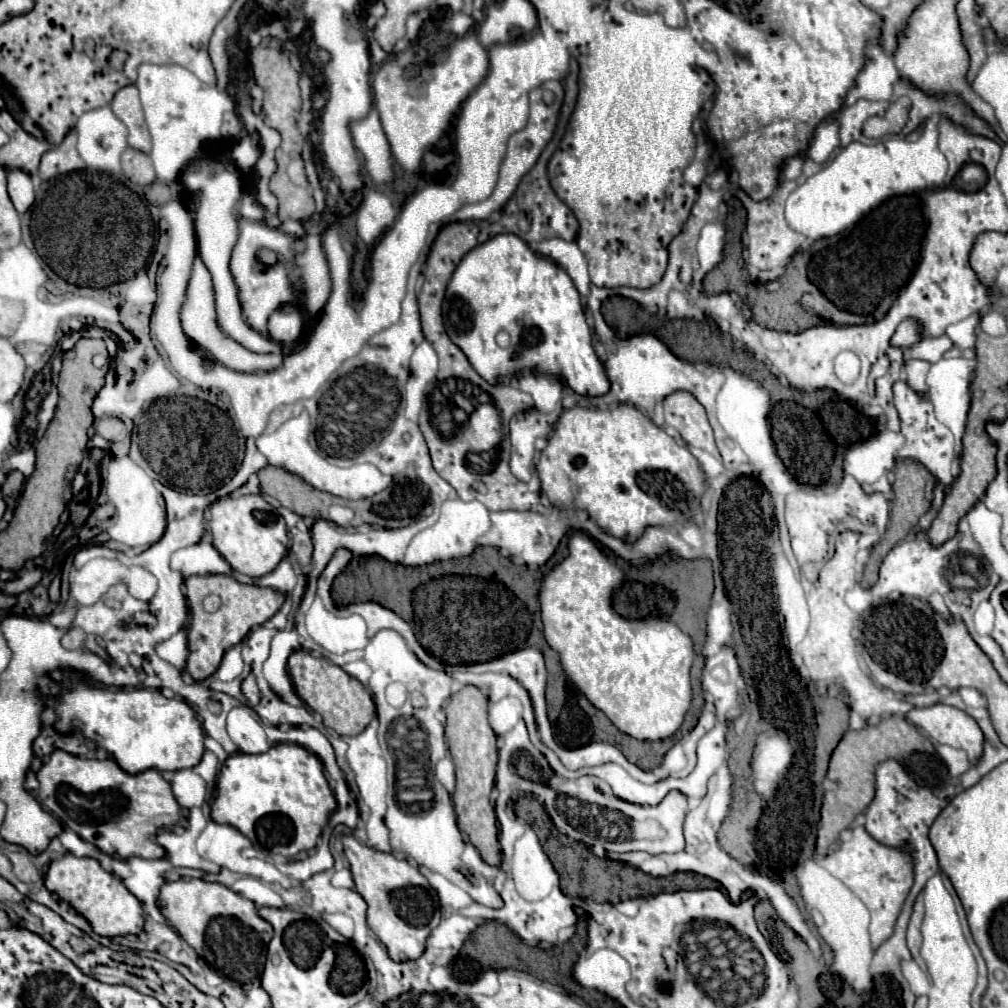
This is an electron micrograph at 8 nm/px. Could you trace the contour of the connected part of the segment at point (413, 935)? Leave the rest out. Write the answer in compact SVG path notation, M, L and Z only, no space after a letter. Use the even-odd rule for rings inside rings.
M343 835L343 849L345 849L345 857L349 861L349 869L353 873L353 881L355 881L355 891L365 899L367 903L367 925L373 929L373 933L377 935L379 941L385 943L389 957L395 961L409 961L409 959L417 959L423 949L425 949L425 939L433 929L433 917L437 913L437 895L431 889L429 881L413 867L409 865L409 861L405 859L395 859L393 853L383 853L377 851L373 847L367 847L363 843L359 843L353 835Z

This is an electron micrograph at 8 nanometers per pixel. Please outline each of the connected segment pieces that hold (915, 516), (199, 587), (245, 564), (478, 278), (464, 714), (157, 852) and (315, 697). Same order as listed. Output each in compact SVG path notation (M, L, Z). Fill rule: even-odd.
M909 459L897 463L897 467L895 467L895 483L893 483L895 499L893 499L893 503L891 503L889 527L887 527L883 539L881 539L881 541L873 547L873 551L871 551L871 557L869 557L867 565L865 565L863 579L861 579L861 585L863 585L863 587L875 585L875 581L877 581L877 577L879 577L879 567L881 567L881 563L883 563L883 557L885 557L899 541L903 541L903 539L911 533L911 529L919 523L919 517L929 511L929 507L931 507L931 499L927 499L927 483L929 483L929 481L933 481L933 475L931 475L925 467L921 467L919 463L909 461Z
M227 575L187 577L185 579L185 597L187 597L187 603L191 605L191 619L189 619L189 633L187 633L189 657L187 657L185 671L193 677L193 681L205 681L207 677L211 677L217 671L217 667L223 659L223 653L227 649L239 645L253 625L261 625L269 617L273 617L285 601L283 593L277 593L269 587L243 585ZM211 593L221 597L221 607L215 613L207 613L201 607L203 597L207 597Z
M245 495L245 497L221 497L211 509L209 533L213 545L223 555L223 559L237 571L249 577L261 577L273 571L279 561L287 553L287 527L281 515L277 515L275 507L267 503L261 495Z
M497 235L465 255L447 285L443 323L451 341L467 355L473 369L489 383L497 383L501 375L517 375L521 371L539 369L543 373L563 377L567 385L581 395L605 395L609 391L609 377L605 375L605 367L593 349L593 331L587 325L581 295L577 293L573 281L561 267L533 253L517 235ZM539 287L547 287L543 295L539 293ZM499 331L507 331L511 335L511 345L507 349L501 349L495 341Z
M473 685L457 691L447 705L447 725L445 741L449 745L453 763L457 767L457 789L453 793L453 805L457 813L457 825L467 833L473 847L481 853L483 861L489 865L499 863L499 841L497 841L497 819L495 809L489 799L495 783L497 767L497 737L487 723L487 697Z
M53 751L49 761L39 769L37 781L39 799L47 811L51 811L63 825L73 829L81 839L99 847L103 853L119 859L127 859L129 855L139 855L143 859L161 859L165 851L161 845L157 845L155 833L161 827L179 821L179 803L171 793L171 785L155 769L129 775L113 759L79 759L65 751Z
M305 649L293 651L289 657L289 675L297 695L305 701L305 705L319 713L323 723L335 729L339 735L359 735L375 717L375 703L367 689L357 679L347 675L339 665L323 657L313 657Z

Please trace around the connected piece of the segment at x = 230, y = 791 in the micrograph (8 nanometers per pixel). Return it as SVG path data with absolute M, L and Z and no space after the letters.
M281 743L273 745L267 753L261 755L233 753L225 759L217 779L217 795L211 803L211 819L237 827L257 849L271 851L271 847L275 845L275 853L291 857L315 847L317 837L321 835L321 827L325 825L325 817L335 811L335 805L337 803L323 775L321 761L313 753L305 753L305 749L299 745Z

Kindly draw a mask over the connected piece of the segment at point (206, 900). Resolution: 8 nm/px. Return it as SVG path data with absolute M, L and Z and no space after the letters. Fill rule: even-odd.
M179 879L179 881L165 881L159 895L159 909L169 921L171 927L177 929L177 933L195 949L195 953L219 975L233 979L245 989L259 987L261 985L261 973L265 965L265 953L267 943L273 937L273 927L259 917L257 907L253 901L245 899L243 895L231 891L229 887L221 883L207 883L203 879Z

